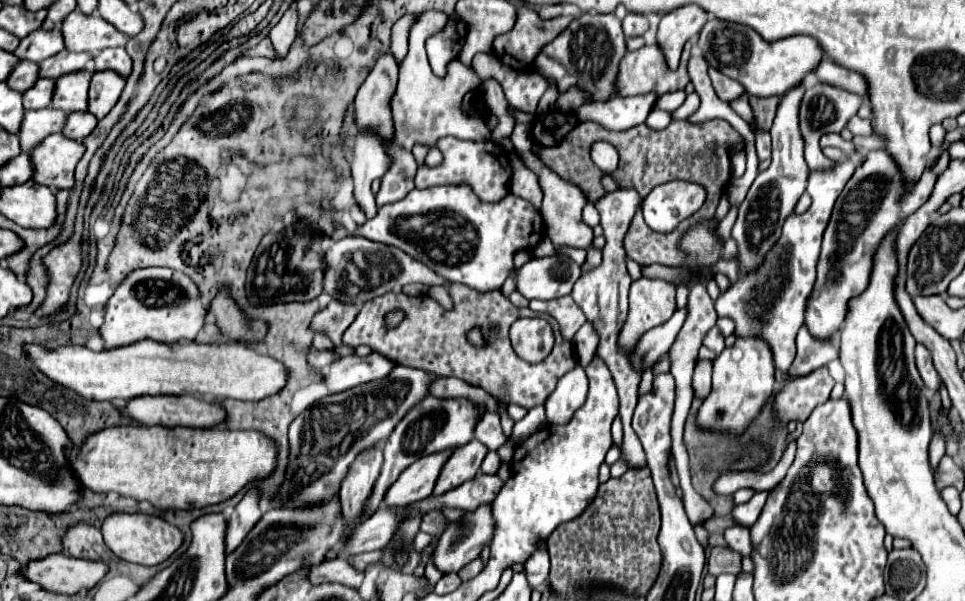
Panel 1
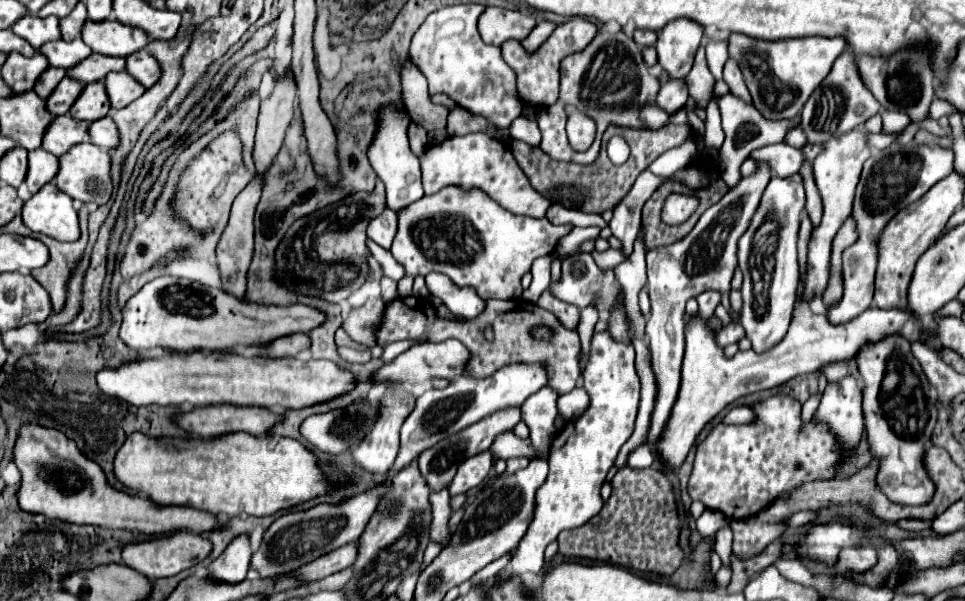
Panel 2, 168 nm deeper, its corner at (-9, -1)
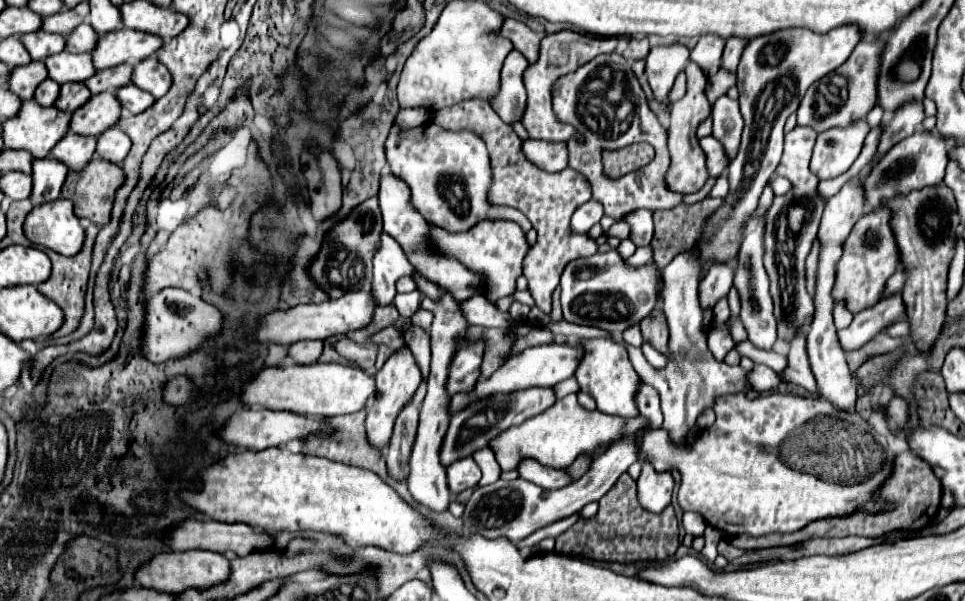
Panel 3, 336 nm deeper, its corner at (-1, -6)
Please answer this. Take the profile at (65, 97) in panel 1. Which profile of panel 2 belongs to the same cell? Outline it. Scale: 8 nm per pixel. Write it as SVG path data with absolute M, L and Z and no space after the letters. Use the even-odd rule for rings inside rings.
M92 82L86 84L76 102L70 108L72 118L94 122L98 118L104 118L110 110L108 104L108 94L104 92L104 82Z

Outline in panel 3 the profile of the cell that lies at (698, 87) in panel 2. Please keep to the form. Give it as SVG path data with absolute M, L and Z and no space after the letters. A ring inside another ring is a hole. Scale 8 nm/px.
M688 61L686 65L686 75L688 75L688 91L684 97L671 104L670 125L668 127L668 149L670 149L670 167L664 177L664 183L670 191L674 193L696 193L698 189L704 187L708 175L704 169L704 151L700 149L696 129L698 125L710 115L710 103L706 97L706 85L708 77L702 73L702 69L694 63Z

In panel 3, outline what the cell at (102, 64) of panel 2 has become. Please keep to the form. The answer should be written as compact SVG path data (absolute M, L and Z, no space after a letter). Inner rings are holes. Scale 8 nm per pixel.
M118 65L116 69L104 69L92 81L86 81L88 89L92 89L94 95L104 93L108 89L120 89L124 85L132 83L132 65Z

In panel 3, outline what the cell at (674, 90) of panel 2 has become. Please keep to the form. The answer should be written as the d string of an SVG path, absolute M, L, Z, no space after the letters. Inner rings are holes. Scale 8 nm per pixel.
M680 71L676 77L676 83L672 87L672 93L670 93L670 101L678 101L680 97L684 97L684 93L686 93L686 75L684 75L684 71Z

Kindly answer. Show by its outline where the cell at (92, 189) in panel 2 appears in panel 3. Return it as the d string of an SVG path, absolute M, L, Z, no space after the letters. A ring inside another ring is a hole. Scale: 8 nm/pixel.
M90 161L80 173L72 173L72 171L68 173L68 181L64 183L62 197L74 201L78 217L86 217L96 225L106 225L112 215L116 191L120 189L120 185L124 185L124 181L126 181L126 173L120 165L112 165L108 161Z

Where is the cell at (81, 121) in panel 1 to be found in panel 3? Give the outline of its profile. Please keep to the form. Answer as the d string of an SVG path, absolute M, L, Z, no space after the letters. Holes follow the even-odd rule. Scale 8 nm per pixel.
M112 127L112 129L108 129L108 133L102 133L98 137L96 153L110 163L122 163L128 155L130 147L132 147L130 137L124 131Z

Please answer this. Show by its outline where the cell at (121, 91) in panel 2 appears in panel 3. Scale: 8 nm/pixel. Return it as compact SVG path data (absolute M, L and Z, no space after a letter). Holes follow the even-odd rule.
M126 85L124 89L118 89L116 95L120 97L120 103L124 105L124 109L134 115L150 109L156 103L156 99L150 93L138 89L136 85Z

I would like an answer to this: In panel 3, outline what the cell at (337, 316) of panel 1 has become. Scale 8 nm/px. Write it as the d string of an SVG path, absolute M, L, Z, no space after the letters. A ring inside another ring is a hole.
M392 325L386 327L386 329L382 329L382 331L378 331L378 333L372 335L370 339L372 339L374 343L384 343L384 345L388 345L392 351L396 351L396 349L400 349L400 345L404 345L404 335L402 335L398 329L394 329Z

